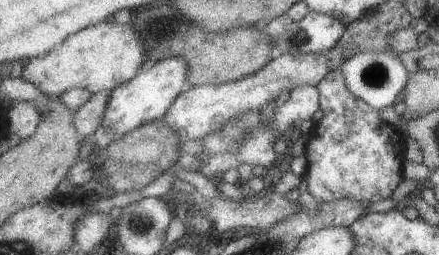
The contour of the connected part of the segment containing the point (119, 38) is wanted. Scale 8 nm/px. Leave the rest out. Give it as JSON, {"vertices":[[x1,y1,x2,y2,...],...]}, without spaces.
{"vertices":[[103,20,68,35,59,47,43,57,24,62,19,77,32,83,46,96,59,97,71,88,83,88,90,94,109,92,135,77,146,66,143,46,131,24,107,23]]}

